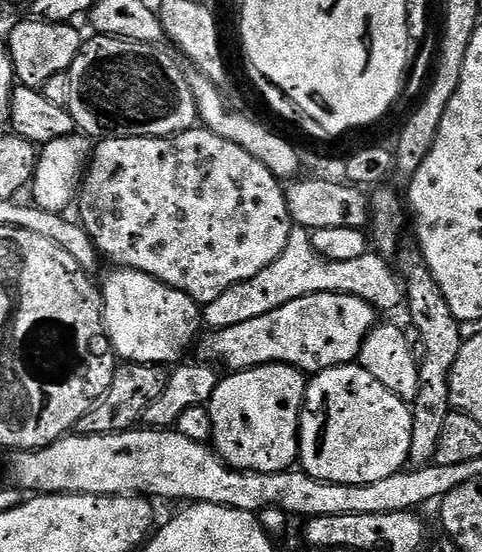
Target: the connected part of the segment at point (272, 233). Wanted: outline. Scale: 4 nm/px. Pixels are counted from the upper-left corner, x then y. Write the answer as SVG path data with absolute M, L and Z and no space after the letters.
M195 125L189 131L181 131L179 135L169 135L168 137L128 137L127 139L104 139L93 148L89 158L89 164L85 168L84 178L81 180L81 188L76 196L77 218L80 220L82 228L92 237L96 245L99 256L108 258L119 268L127 271L139 271L148 273L154 279L159 279L165 287L171 287L177 291L183 291L188 297L192 297L200 305L205 305L216 301L220 293L232 289L232 285L240 285L256 273L268 269L280 253L288 245L290 236L290 214L288 213L288 201L284 190L283 180L277 179L269 169L252 153L240 149L232 141L224 141L216 133L212 133L207 127Z

